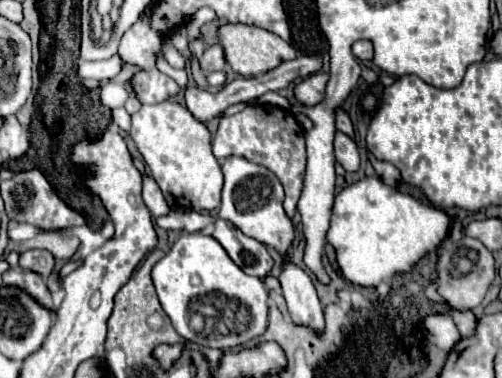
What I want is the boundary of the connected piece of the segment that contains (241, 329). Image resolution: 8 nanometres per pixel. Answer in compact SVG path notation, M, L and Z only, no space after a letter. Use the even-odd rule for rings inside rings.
M202 231L182 233L166 257L152 269L152 281L176 333L202 347L226 351L260 337L268 327L268 291L262 279L246 275L222 245ZM208 301L230 305L218 307ZM206 305L210 305L210 309ZM192 321L198 321L198 325Z

